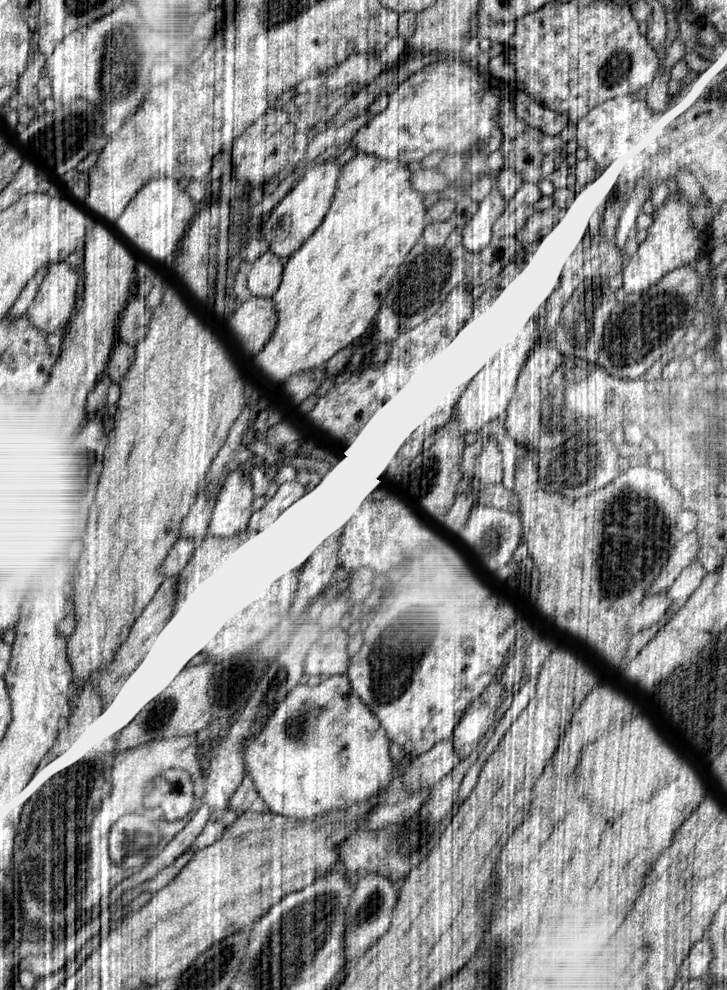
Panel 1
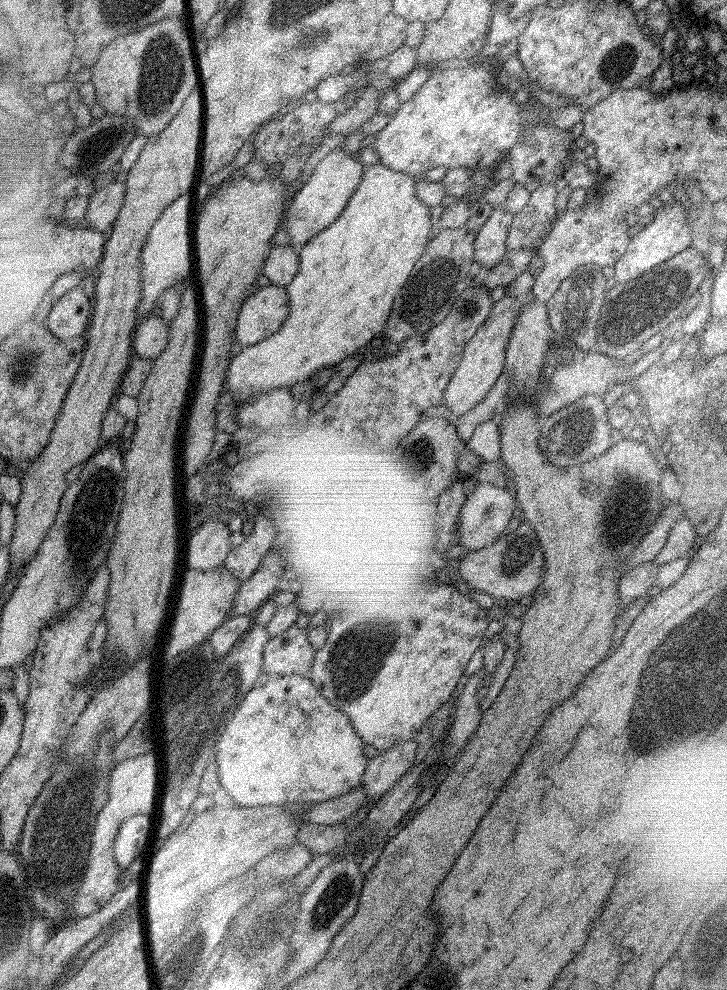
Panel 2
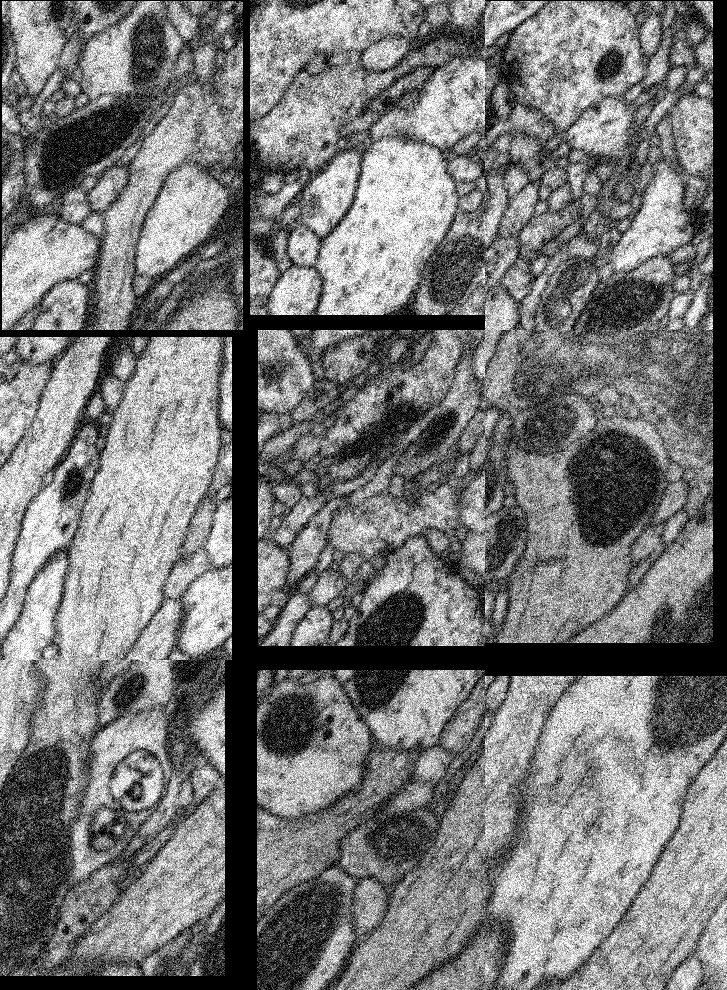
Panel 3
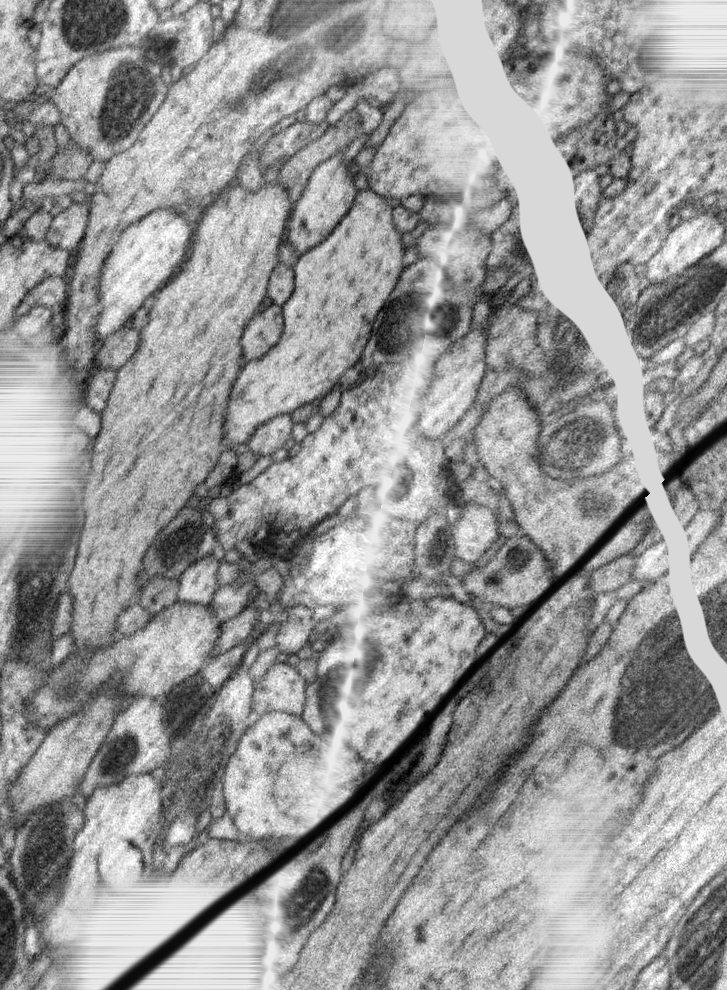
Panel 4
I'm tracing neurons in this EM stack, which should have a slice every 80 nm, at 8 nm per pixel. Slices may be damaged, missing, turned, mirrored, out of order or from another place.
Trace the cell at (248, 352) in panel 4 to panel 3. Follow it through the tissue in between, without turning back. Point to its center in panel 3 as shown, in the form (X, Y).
(294, 299)

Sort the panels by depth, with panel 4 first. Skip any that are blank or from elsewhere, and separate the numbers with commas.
4, 2, 1, 3

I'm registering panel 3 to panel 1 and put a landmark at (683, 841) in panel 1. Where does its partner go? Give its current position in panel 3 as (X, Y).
(658, 868)

